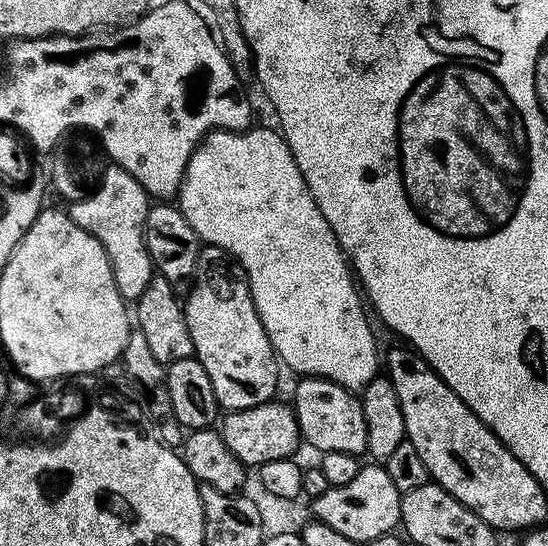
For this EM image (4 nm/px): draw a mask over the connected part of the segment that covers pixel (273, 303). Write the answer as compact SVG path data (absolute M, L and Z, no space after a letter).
M249 127L238 133L231 133L229 129L218 129L206 134L200 146L192 152L188 160L188 166L180 184L178 208L180 214L186 219L186 223L194 227L194 231L200 236L204 245L225 249L244 268L244 277L248 283L248 290L252 293L252 302L258 311L258 319L262 319L262 327L266 327L266 335L270 339L272 349L285 366L288 364L300 377L330 379L353 391L363 391L378 376L378 369L376 369L378 346L374 335L370 335L366 315L362 315L361 290L354 280L350 262L344 256L344 249L338 243L330 223L326 223L326 215L322 215L314 195L310 195L310 187L306 187L306 179L302 179L302 171L298 171L298 163L294 163L294 155L288 144L285 143L283 133L275 129Z

